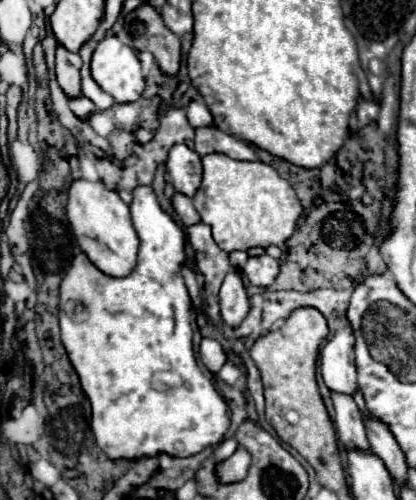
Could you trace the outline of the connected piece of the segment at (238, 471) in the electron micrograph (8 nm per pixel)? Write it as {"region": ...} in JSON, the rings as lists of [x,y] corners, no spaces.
{"region":[[[236,448],[234,456],[218,462],[214,466],[214,474],[220,484],[232,484],[232,482],[242,480],[246,476],[248,468],[250,468],[250,454],[246,452],[246,448]]]}

